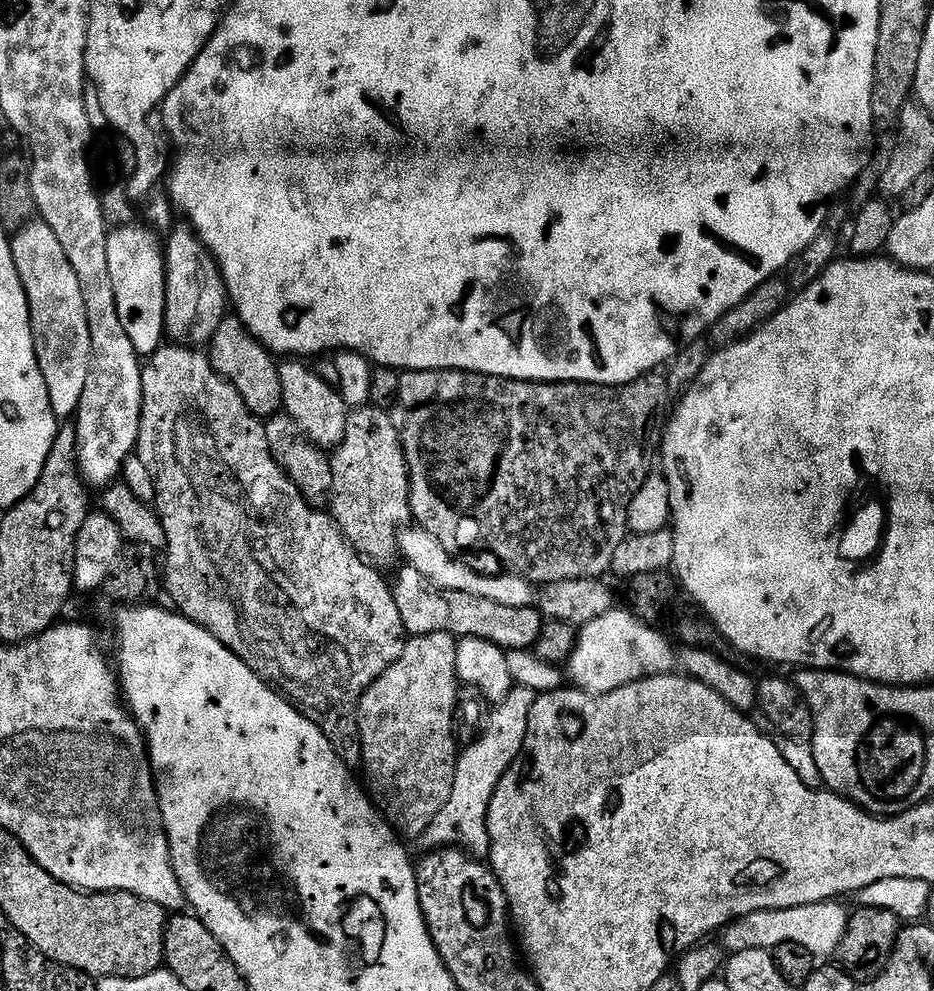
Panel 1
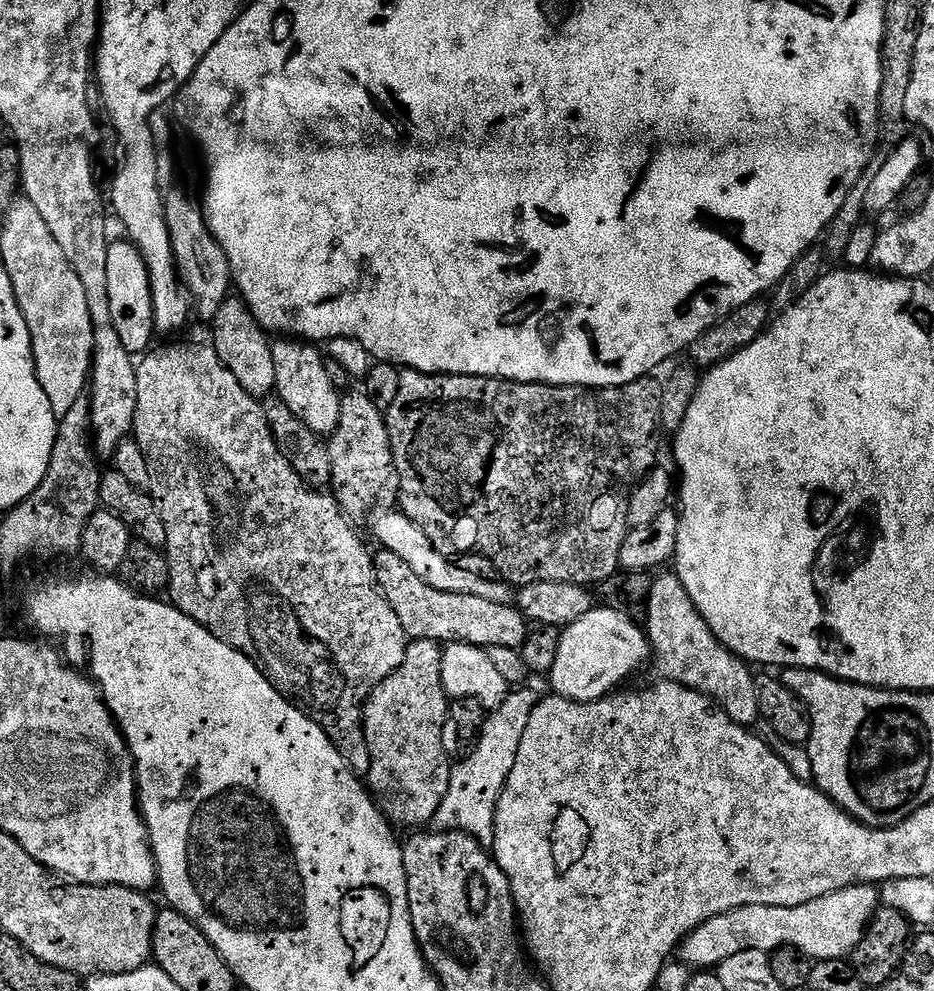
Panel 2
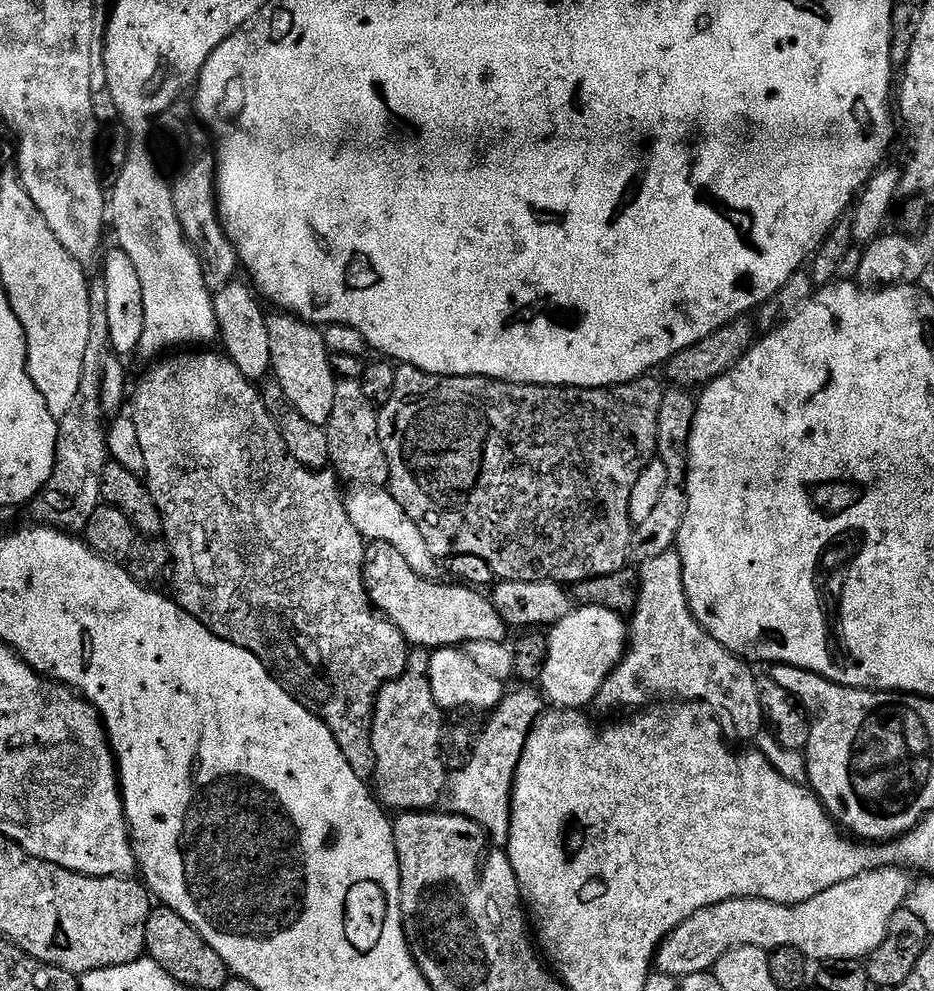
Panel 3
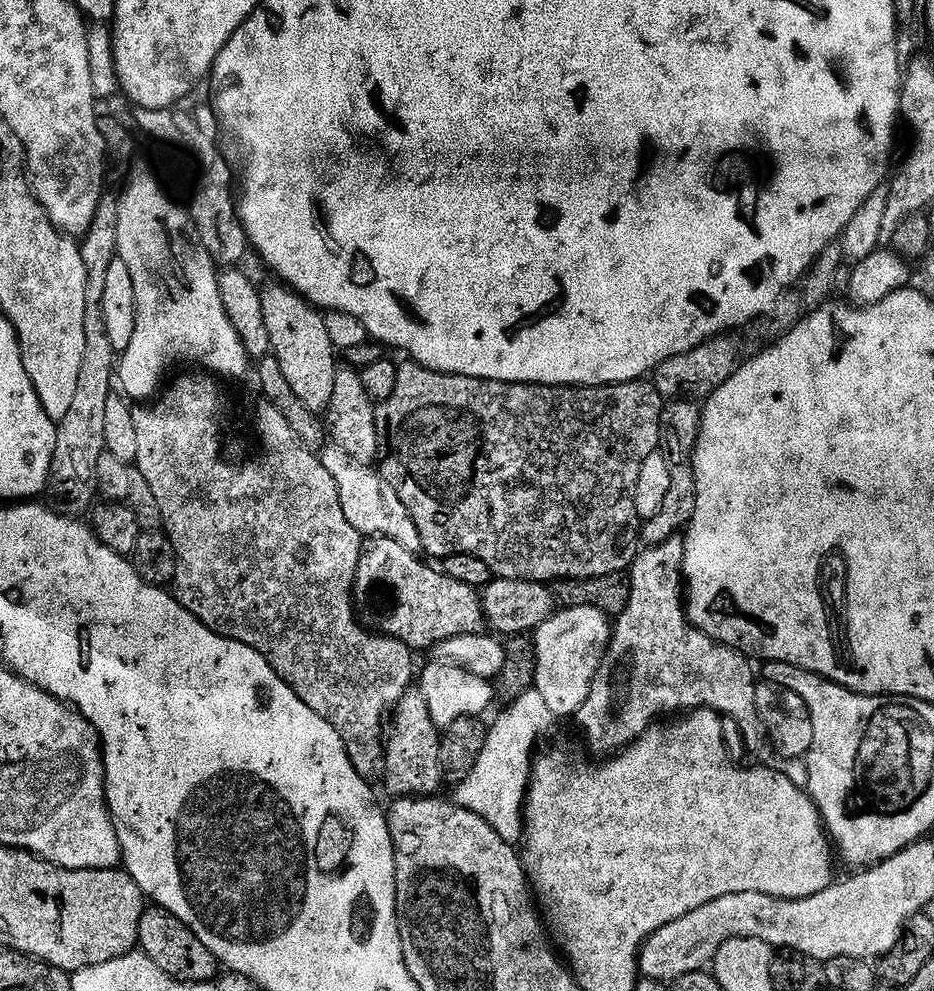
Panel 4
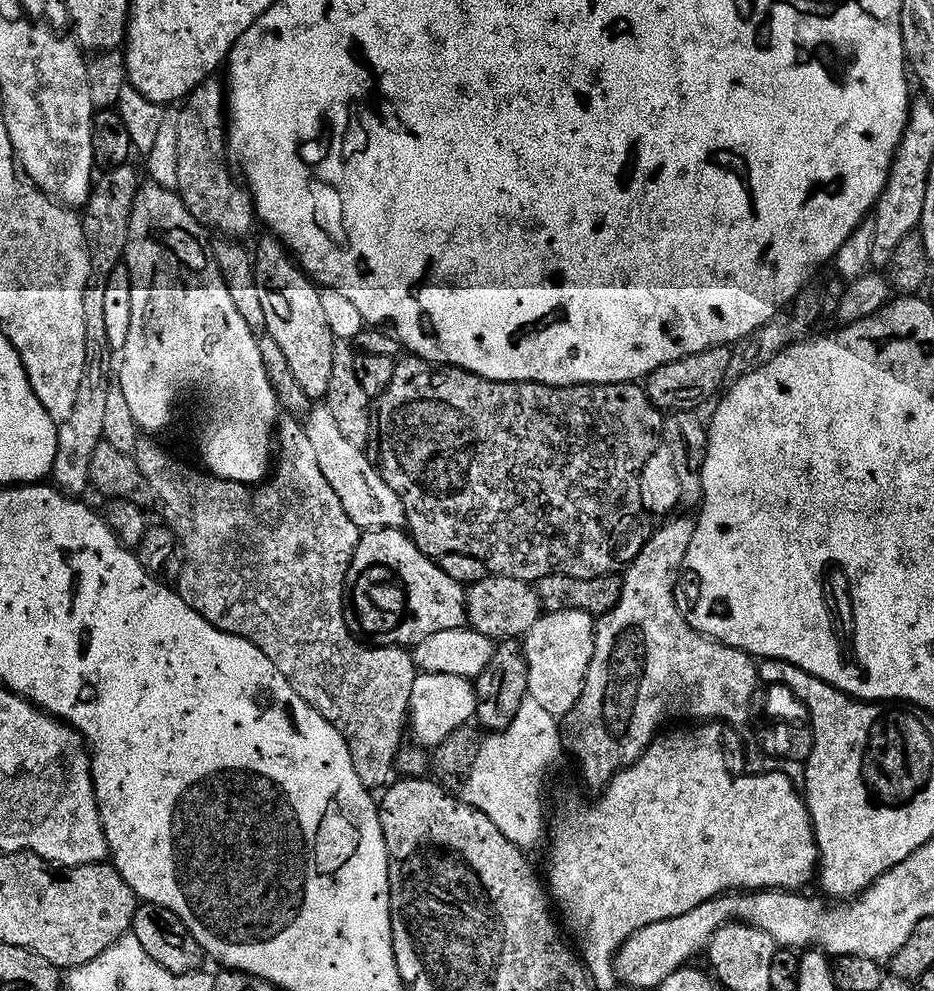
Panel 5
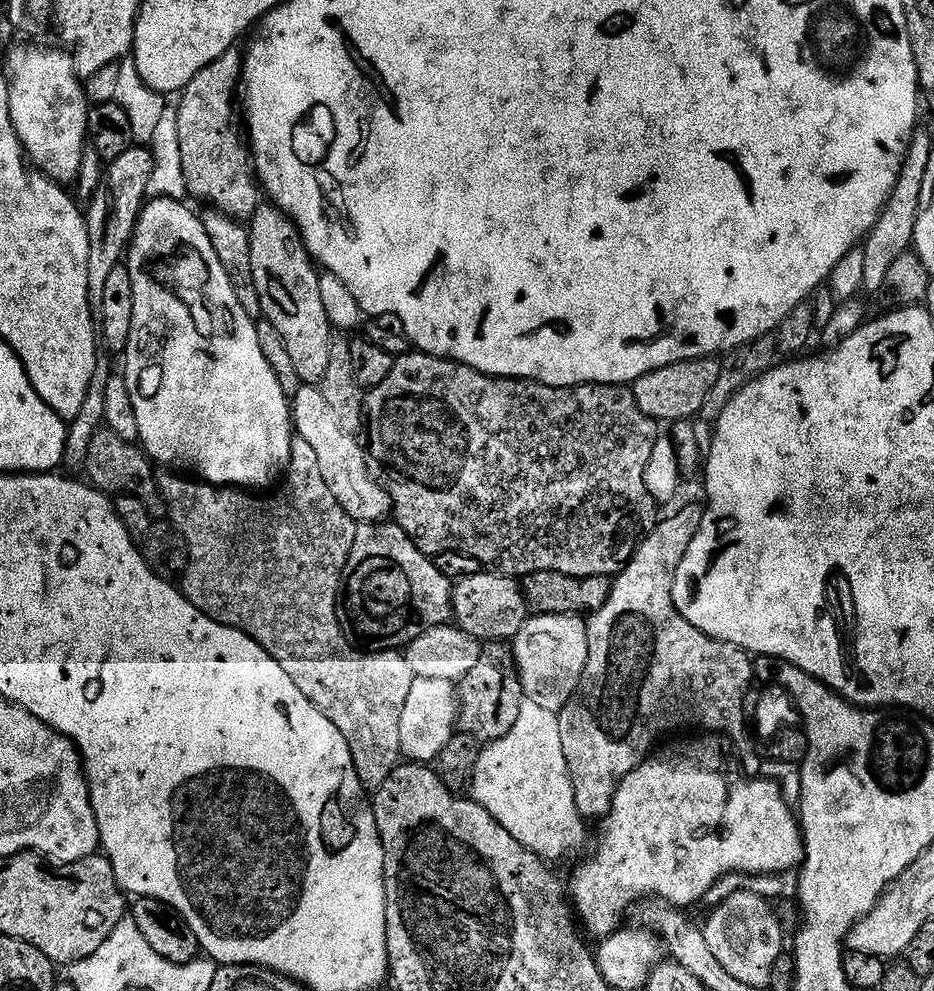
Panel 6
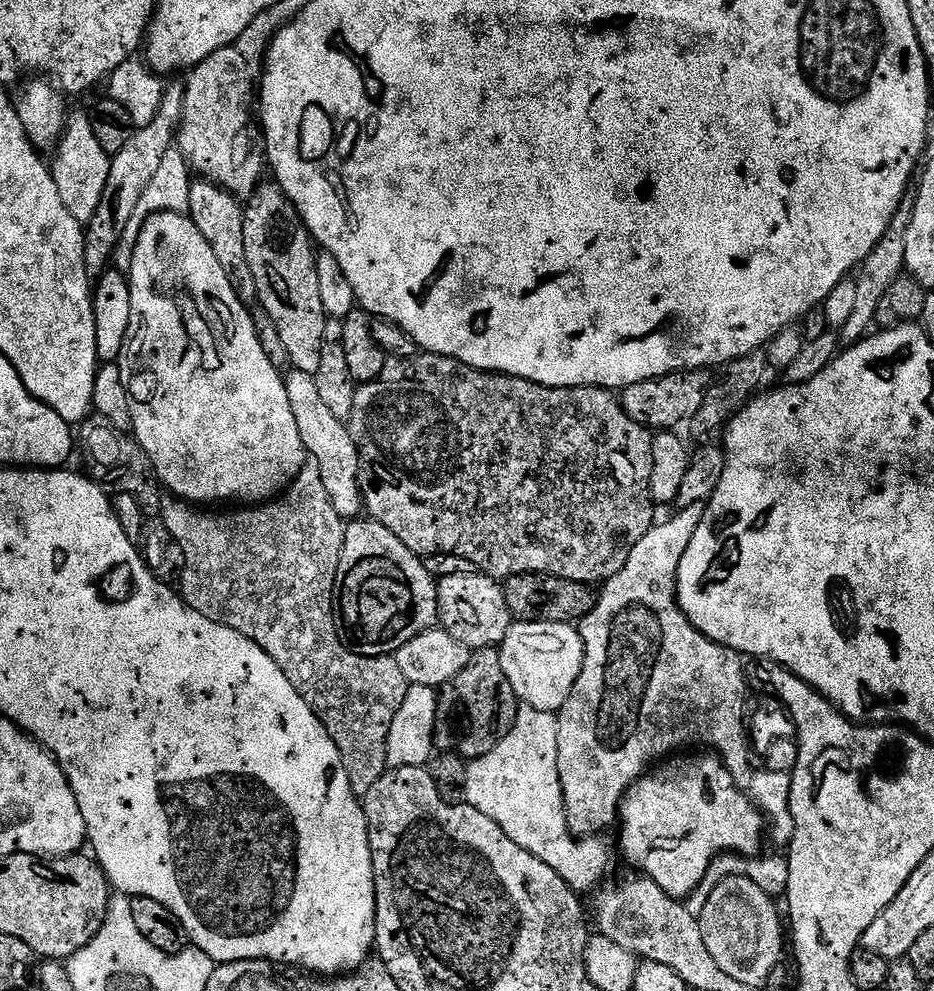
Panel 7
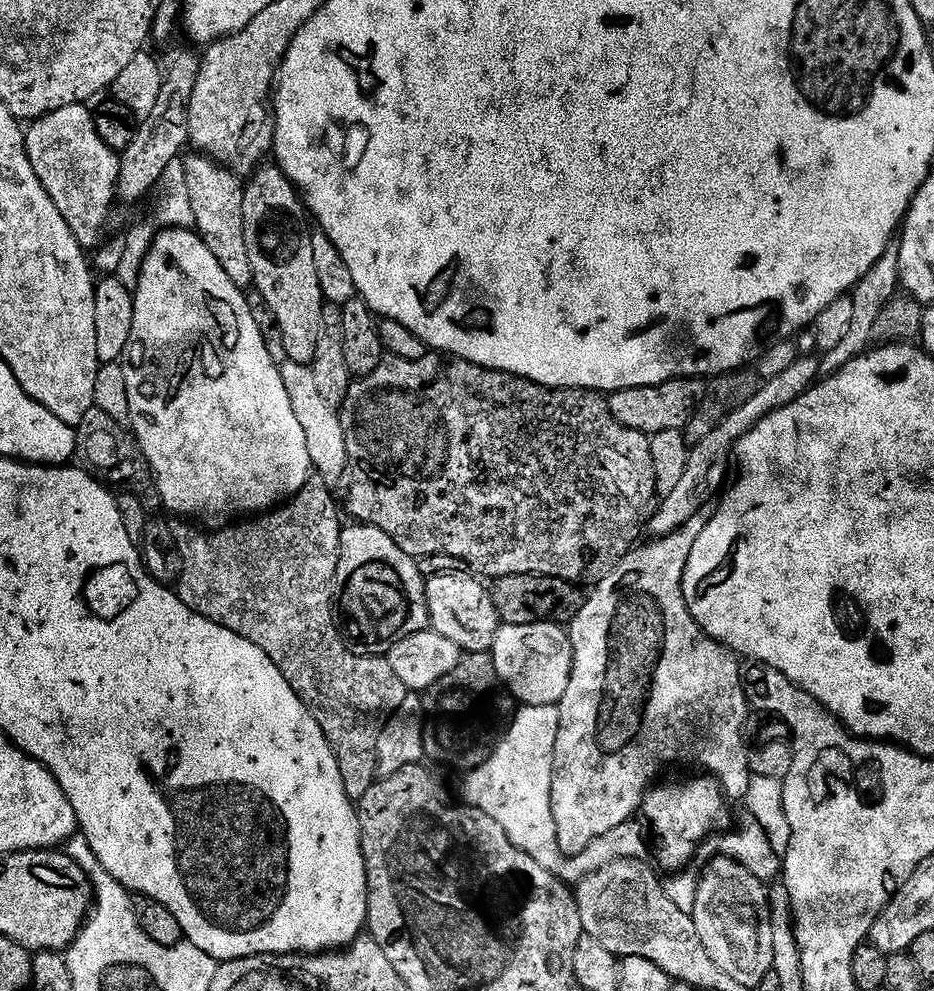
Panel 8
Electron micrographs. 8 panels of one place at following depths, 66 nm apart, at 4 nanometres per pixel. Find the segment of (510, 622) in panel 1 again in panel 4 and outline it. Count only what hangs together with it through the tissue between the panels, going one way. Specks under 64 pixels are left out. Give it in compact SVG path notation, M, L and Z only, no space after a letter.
M376 538L369 544L372 545L360 553L354 604L363 615L368 615L367 623L373 629L393 636L413 650L432 650L446 638L485 631L484 605L477 589L454 582L454 578L437 569L435 572L428 564L420 564L421 557L398 542Z

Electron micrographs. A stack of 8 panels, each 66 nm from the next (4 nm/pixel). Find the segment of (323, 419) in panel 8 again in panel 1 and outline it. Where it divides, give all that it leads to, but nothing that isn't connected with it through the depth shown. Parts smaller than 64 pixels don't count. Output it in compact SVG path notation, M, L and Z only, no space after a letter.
M410 526L403 529L397 537L399 542L401 557L405 560L409 567L415 569L419 575L426 580L431 581L436 588L440 588L445 592L474 594L474 598L490 598L490 602L498 602L498 606L514 606L515 608L531 608L537 603L538 592L534 587L532 581L523 580L521 576L513 576L505 574L502 576L495 576L494 578L486 578L486 574L474 574L474 570L470 570L470 566L466 566L463 559L453 556L453 553L448 552L438 538L430 534L419 526Z

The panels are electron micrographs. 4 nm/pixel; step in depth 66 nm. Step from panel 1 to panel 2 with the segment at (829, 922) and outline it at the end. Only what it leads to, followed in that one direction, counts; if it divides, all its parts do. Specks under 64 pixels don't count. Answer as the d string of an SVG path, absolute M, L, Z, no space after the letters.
M851 884L837 892L814 898L802 906L742 906L718 918L705 920L678 946L678 956L692 970L712 970L742 950L771 954L784 944L798 946L817 960L845 959L862 942L868 922L881 903L881 893L870 884Z

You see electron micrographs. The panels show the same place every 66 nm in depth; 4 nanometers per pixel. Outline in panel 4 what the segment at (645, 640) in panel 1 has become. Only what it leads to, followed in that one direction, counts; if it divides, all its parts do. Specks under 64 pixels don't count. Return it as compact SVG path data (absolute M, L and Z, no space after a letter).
M594 606L560 608L534 633L536 646L536 682L534 690L542 694L553 717L575 717L576 711L586 702L596 671L604 661L608 642L612 639L609 617Z

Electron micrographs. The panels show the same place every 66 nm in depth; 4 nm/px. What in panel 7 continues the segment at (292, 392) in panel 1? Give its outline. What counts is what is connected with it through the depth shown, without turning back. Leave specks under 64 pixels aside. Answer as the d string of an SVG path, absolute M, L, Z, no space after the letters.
M261 182L251 198L246 201L244 233L246 234L246 258L254 274L259 307L264 308L266 314L270 314L270 318L274 318L274 326L278 326L278 334L286 345L289 365L295 370L314 374L322 363L322 346L326 343L324 331L327 330L330 320L324 315L322 298L318 295L317 253L312 252L314 241L308 235L308 227L304 225L290 198L286 198L279 184Z

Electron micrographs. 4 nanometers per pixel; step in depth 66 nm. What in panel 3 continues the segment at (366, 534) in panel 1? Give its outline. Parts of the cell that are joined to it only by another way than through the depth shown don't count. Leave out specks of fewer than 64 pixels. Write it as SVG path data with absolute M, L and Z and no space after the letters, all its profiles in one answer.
M337 379L336 389L334 390L334 410L330 418L328 419L326 425L326 431L328 433L328 445L330 446L330 454L328 455L331 467L334 469L337 477L341 481L347 482L347 480L360 480L356 482L363 482L368 486L384 486L387 485L388 482L388 459L386 458L386 454L384 453L384 447L382 446L382 442L380 441L380 435L378 434L378 422L380 421L380 417L378 415L377 405L372 404L370 402L370 398L366 398L366 394L362 394L362 386L360 385L359 380L343 380Z

